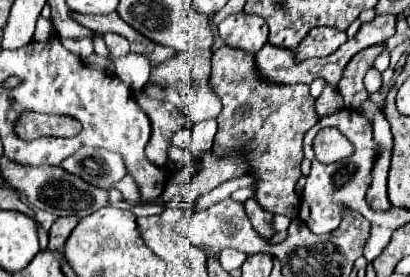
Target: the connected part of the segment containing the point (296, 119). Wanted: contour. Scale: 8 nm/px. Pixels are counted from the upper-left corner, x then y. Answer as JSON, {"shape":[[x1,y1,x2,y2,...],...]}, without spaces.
{"shape":[[227,45,213,51,211,67,215,91,219,91,223,99,223,109,217,115,219,131,213,145,217,155,227,155,231,149,245,149,247,157,255,159,253,175,259,179,255,185,257,203,269,213,297,217,299,197,295,195,295,185,301,177,303,135,319,121,309,85,263,83,259,75,255,75,253,55]]}

